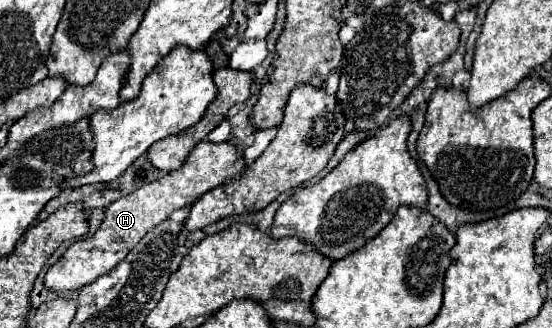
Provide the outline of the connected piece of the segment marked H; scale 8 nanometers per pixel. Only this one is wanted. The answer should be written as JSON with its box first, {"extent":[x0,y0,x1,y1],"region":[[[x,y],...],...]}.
{"extent":[44,140,244,292],"region":[[[202,140],[188,154],[188,158],[178,170],[168,172],[166,176],[150,184],[144,184],[140,190],[134,190],[132,194],[122,196],[120,200],[108,204],[104,208],[104,220],[96,230],[96,234],[92,238],[74,242],[64,252],[64,256],[48,268],[44,276],[44,286],[52,292],[70,292],[70,290],[80,290],[86,284],[94,282],[96,278],[108,274],[146,236],[146,232],[150,232],[156,224],[164,222],[170,216],[170,212],[184,208],[196,202],[196,198],[200,198],[204,192],[230,182],[234,176],[242,172],[242,168],[244,168],[244,158],[238,156],[234,144],[230,142],[212,144]]]}

